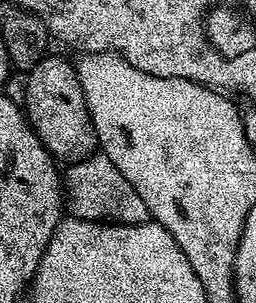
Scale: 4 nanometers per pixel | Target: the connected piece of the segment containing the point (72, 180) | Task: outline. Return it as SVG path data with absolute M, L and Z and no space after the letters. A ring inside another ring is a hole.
M103 154L88 156L86 160L74 160L63 172L63 195L67 212L75 220L99 220L103 224L148 224L151 217L147 202L135 194L135 186L115 170L115 162Z

